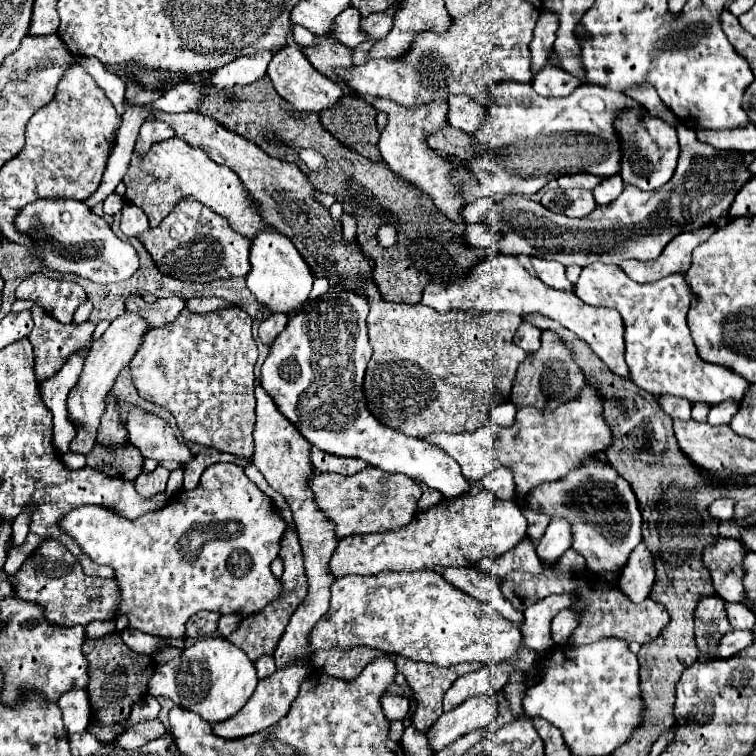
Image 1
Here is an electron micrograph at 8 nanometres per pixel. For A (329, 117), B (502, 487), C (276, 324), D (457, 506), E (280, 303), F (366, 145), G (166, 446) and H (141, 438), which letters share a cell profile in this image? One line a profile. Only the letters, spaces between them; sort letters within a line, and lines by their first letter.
A F
B
C
D
E
G H

